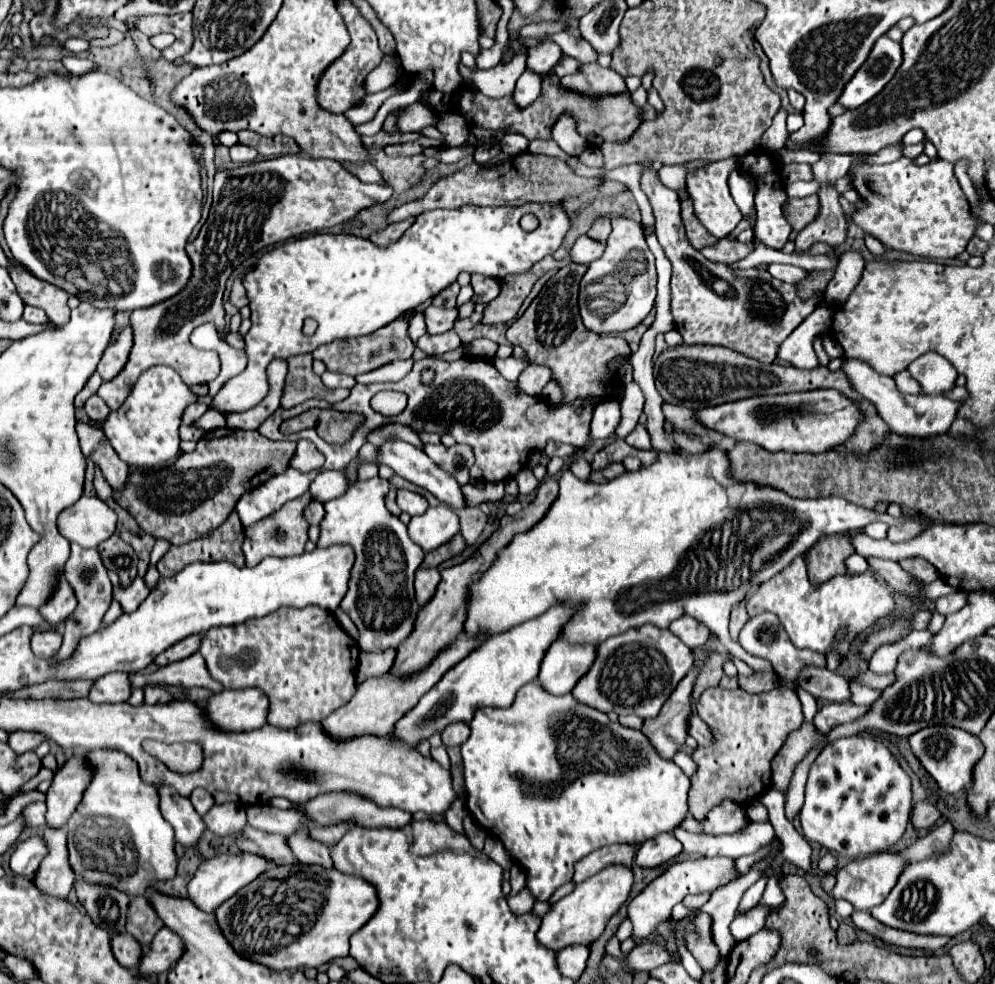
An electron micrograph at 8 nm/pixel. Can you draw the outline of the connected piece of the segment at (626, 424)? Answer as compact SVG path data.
M635 382L627 384L625 396L621 400L621 424L615 432L617 438L625 438L637 426L637 420L643 412L643 404L645 404L645 396L643 396L641 388L635 386Z

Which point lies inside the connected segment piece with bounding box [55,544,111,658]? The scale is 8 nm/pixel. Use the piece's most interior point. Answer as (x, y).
(84, 570)

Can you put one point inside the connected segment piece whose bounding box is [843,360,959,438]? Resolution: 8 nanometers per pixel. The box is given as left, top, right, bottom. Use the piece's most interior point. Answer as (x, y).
(913, 416)

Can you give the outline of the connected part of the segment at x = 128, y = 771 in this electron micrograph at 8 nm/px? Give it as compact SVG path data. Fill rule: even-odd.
M97 748L85 752L89 768L91 768L91 782L83 792L83 800L79 802L75 814L69 818L67 830L67 848L69 848L69 862L77 874L77 878L85 878L93 884L107 884L115 886L129 894L143 894L147 886L155 880L167 880L175 876L177 858L173 850L173 830L167 820L163 820L159 810L159 796L151 784L143 782L139 776L139 766L131 756L119 752L117 748Z

